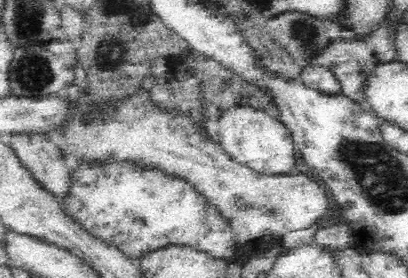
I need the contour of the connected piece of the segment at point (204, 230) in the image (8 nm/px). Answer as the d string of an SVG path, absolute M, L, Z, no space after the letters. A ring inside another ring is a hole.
M79 166L70 172L71 183L67 191L59 197L62 210L86 232L104 244L118 249L128 259L142 259L149 252L180 245L207 252L215 258L231 261L238 248L232 227L222 218L215 206L206 202L203 196L194 192L190 184L178 178L164 176L156 170L142 170L134 166L102 166L102 168Z

